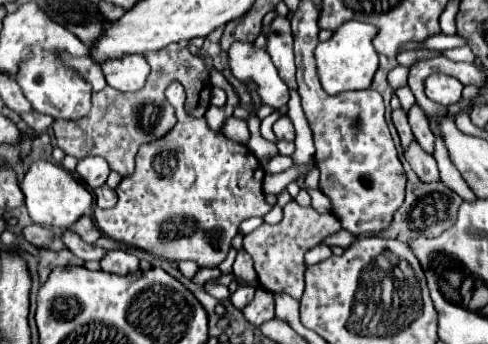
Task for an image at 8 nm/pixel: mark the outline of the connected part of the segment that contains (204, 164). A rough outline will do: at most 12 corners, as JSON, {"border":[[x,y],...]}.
{"border":[[185,112],[139,148],[105,236],[215,268],[271,210],[247,146]]}

